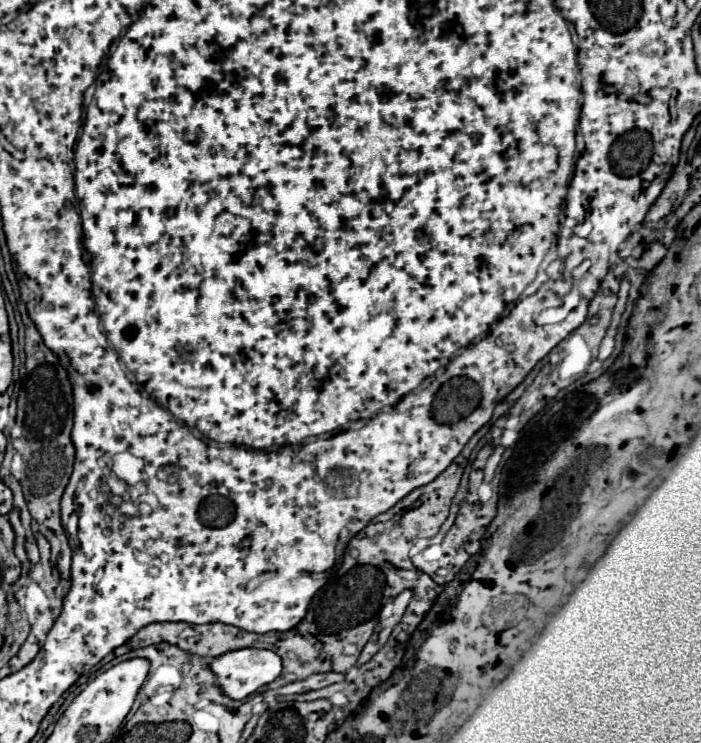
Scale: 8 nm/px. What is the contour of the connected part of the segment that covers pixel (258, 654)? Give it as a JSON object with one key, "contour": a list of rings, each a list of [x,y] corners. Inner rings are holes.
{"contour":[[[233,649],[225,651],[209,661],[209,669],[217,677],[219,689],[235,701],[241,701],[255,693],[259,687],[271,683],[281,673],[281,657],[269,649]]]}

